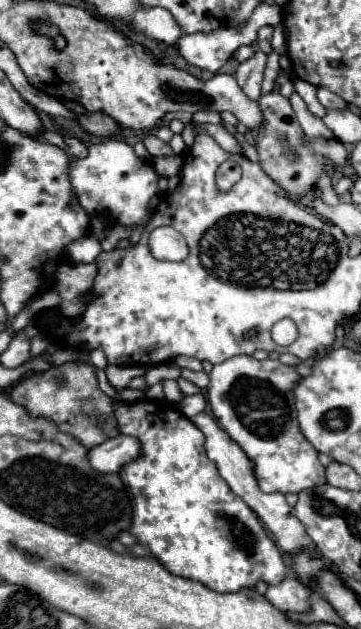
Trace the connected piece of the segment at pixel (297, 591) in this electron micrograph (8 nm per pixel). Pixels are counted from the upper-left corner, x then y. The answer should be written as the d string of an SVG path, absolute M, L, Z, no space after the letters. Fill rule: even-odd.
M284 578L280 584L268 586L268 600L282 612L302 612L308 610L308 588L296 578Z

